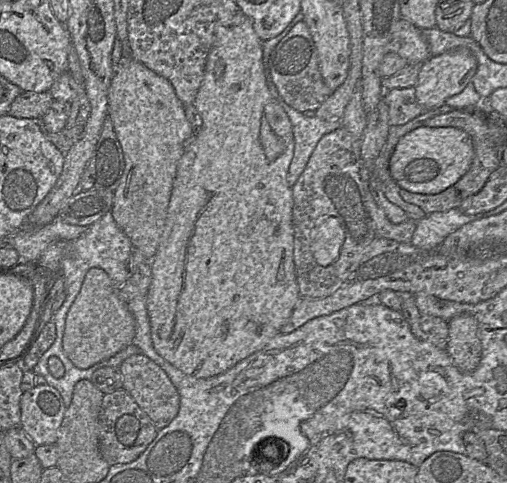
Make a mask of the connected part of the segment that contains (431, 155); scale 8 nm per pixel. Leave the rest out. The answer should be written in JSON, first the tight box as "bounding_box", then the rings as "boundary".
{"bounding_box":[390,127,474,194],"boundary":[[[418,127],[402,137],[390,158],[390,173],[397,184],[416,194],[438,194],[454,186],[474,158],[471,137],[455,127]]]}

